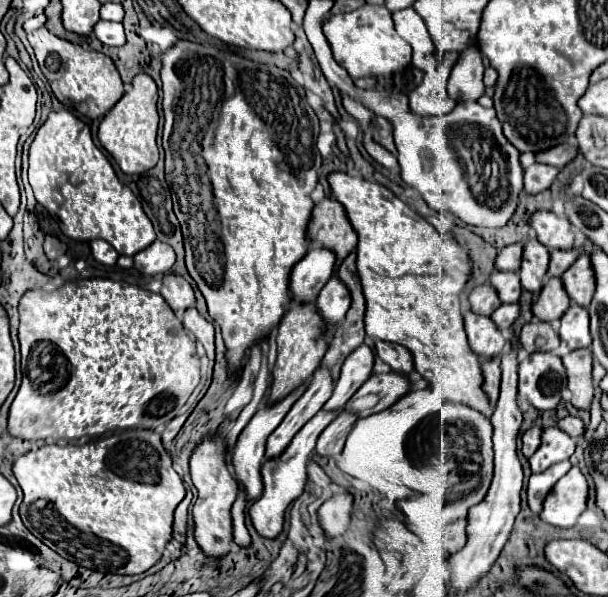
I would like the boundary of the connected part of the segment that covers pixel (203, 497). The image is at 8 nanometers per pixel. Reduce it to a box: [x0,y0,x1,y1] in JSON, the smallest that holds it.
[191,437,237,557]

